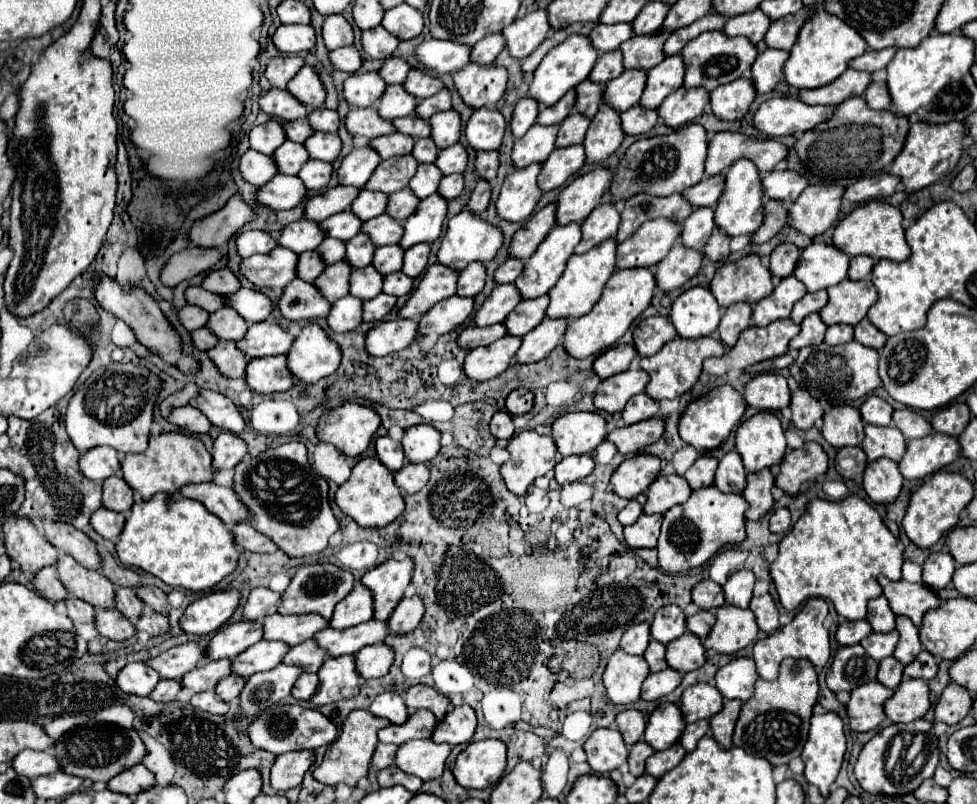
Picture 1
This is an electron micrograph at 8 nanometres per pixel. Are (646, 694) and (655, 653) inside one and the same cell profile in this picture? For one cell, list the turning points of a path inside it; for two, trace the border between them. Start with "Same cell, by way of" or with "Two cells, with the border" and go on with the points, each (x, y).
Two cells, with the border (650, 673), (662, 672), (663, 670), (665, 670), (665, 668), (668, 667)

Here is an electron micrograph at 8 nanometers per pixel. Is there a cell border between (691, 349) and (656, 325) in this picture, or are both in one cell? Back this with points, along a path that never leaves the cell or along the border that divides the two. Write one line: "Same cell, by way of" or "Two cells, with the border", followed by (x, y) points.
Two cells, with the border (643, 357), (656, 354), (667, 342), (678, 337)

